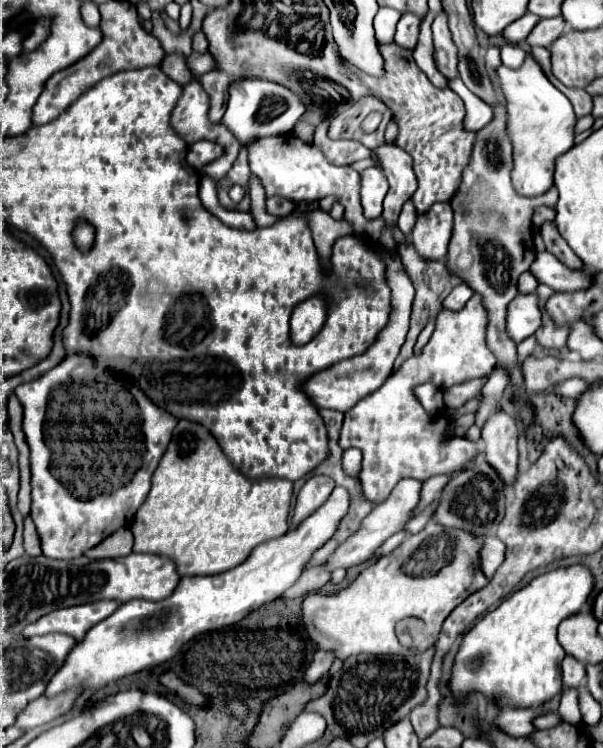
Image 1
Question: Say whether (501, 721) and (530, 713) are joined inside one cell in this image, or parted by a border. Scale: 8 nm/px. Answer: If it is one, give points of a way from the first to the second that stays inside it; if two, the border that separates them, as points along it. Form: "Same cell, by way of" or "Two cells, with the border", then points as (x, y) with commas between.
Same cell, by way of (516, 717)

